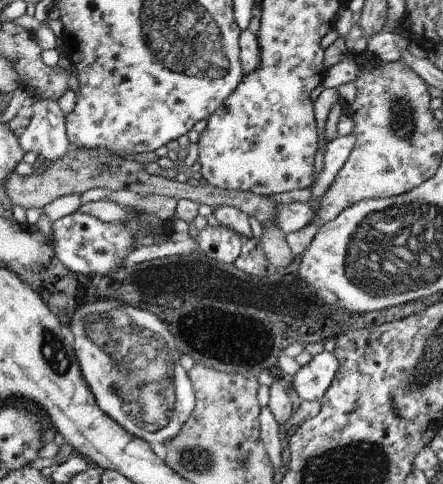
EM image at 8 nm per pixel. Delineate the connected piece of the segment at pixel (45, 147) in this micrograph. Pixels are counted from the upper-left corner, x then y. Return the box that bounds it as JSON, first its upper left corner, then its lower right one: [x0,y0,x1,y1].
[20,98,72,166]

